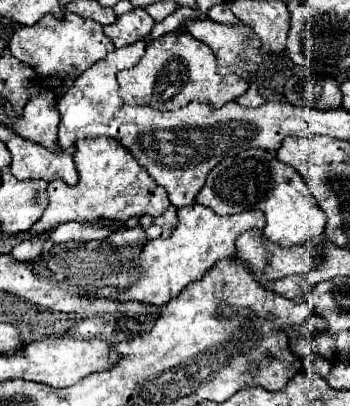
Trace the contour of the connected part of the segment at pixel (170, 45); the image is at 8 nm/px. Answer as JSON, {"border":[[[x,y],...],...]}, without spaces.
{"border":[[[186,30],[168,32],[152,40],[144,58],[128,70],[118,72],[120,96],[134,106],[154,106],[158,110],[176,110],[192,100],[208,102],[216,108],[236,100],[248,90],[248,82],[238,76],[220,76],[214,54],[206,44],[192,38]]]}

